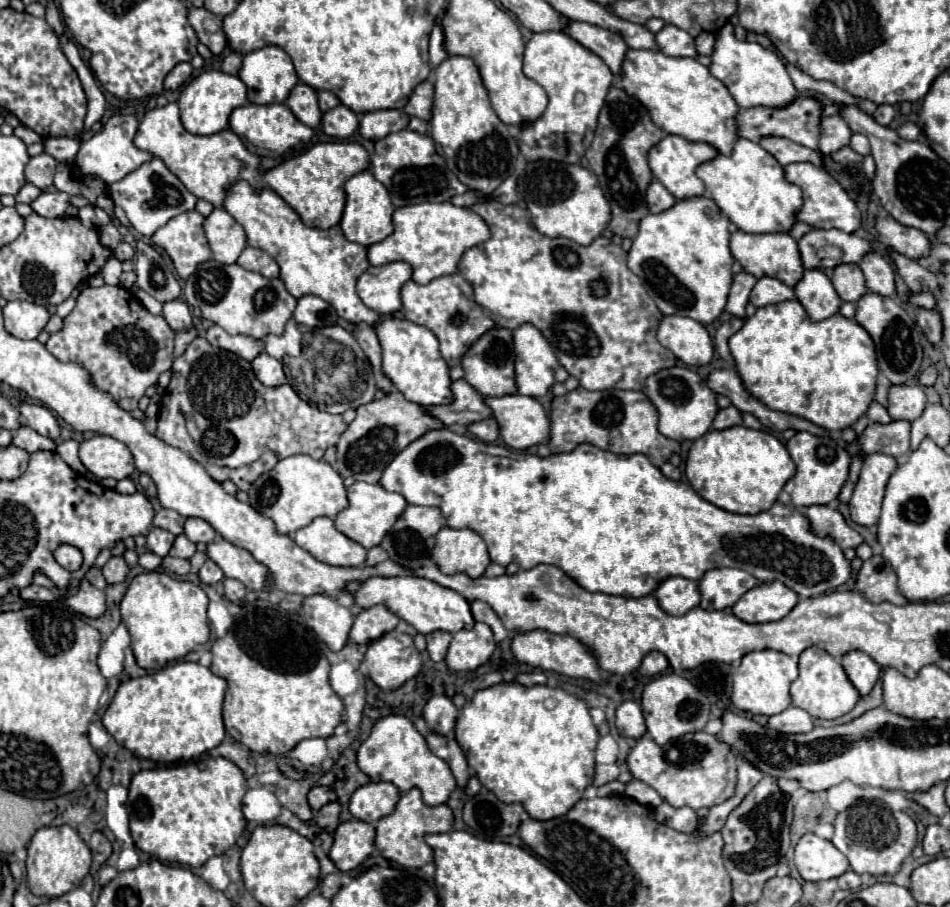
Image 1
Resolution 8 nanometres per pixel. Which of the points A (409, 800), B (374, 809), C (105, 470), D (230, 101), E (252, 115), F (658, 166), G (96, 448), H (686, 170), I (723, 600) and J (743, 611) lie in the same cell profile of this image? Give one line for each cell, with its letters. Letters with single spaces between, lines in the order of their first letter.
A
B
C G
D
E
F H
I
J

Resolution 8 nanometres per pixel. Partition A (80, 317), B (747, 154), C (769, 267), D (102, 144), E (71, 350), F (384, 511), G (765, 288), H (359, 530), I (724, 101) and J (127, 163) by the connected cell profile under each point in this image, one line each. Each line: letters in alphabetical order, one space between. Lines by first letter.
A E
B
C
D J
F H
G
I

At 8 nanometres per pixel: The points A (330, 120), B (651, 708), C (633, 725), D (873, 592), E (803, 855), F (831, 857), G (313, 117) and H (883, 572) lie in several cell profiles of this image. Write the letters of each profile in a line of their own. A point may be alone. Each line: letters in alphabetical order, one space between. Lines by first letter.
A
B
C
D H
E F
G

